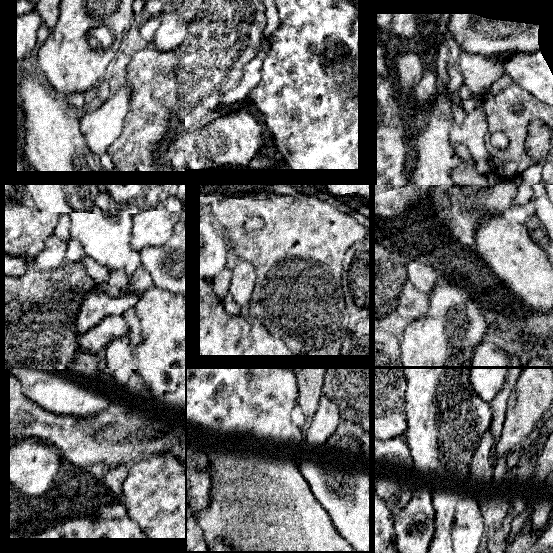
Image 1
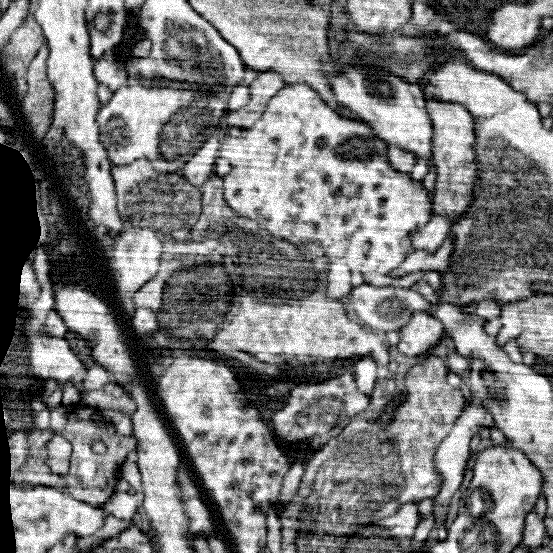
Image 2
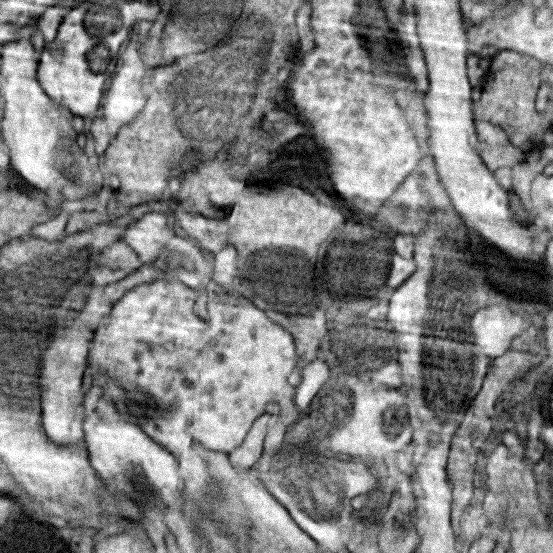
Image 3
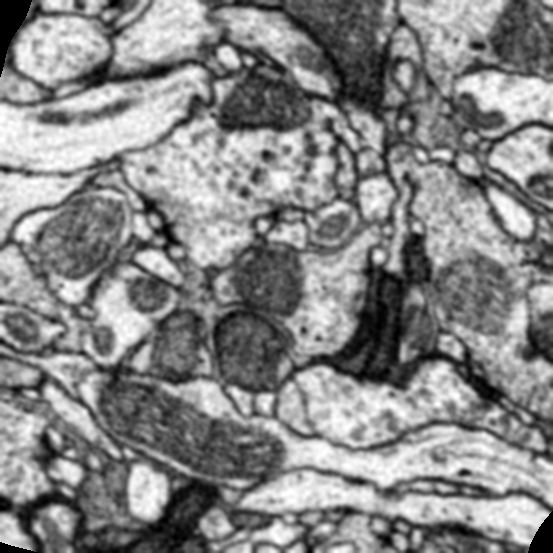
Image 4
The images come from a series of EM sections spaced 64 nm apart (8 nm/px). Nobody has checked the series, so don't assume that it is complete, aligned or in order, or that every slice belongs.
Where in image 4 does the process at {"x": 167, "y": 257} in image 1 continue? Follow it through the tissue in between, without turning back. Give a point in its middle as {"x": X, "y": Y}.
{"x": 333, "y": 224}

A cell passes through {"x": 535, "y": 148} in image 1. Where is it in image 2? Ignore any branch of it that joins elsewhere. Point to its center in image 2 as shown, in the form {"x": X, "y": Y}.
{"x": 58, "y": 448}

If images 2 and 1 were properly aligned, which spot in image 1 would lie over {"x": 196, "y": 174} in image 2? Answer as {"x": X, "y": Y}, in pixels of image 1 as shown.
{"x": 326, "y": 414}

